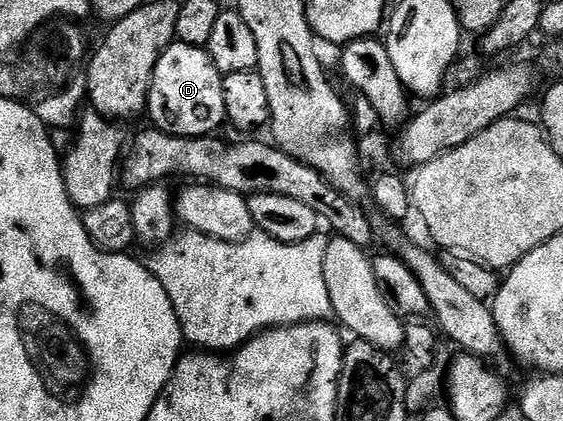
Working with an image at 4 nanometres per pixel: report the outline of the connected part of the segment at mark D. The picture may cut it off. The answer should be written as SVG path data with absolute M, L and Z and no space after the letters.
M181 41L168 46L167 51L158 59L152 72L152 88L148 90L147 112L152 113L151 124L169 133L171 137L210 137L216 128L226 121L226 103L224 102L224 77L212 63L207 48L199 45L187 45Z

